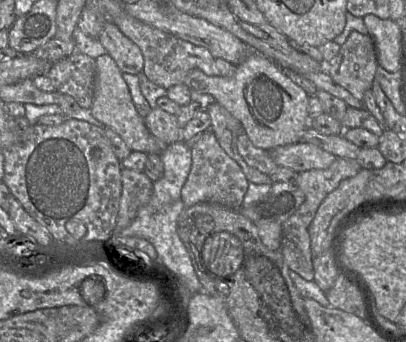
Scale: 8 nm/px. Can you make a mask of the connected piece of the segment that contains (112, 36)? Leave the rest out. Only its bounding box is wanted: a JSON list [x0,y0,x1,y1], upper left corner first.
[98,20,144,75]

